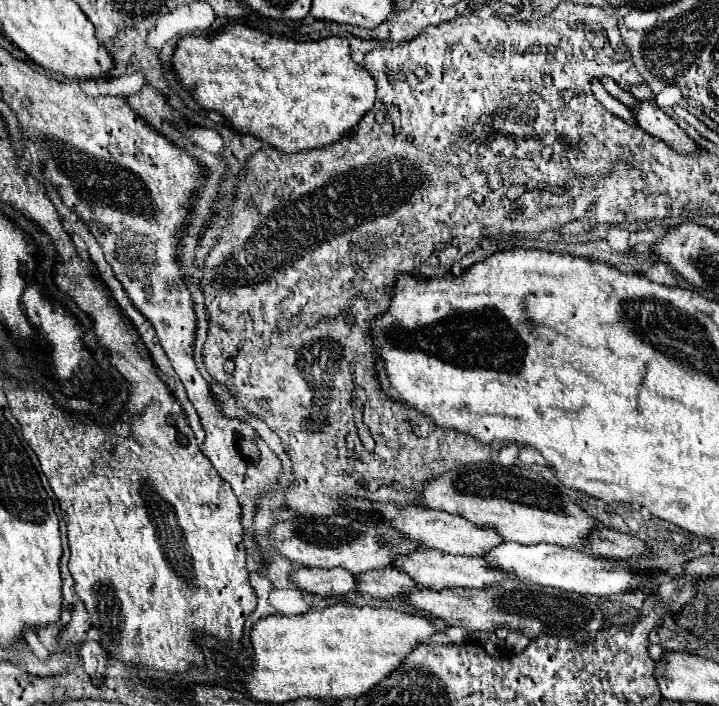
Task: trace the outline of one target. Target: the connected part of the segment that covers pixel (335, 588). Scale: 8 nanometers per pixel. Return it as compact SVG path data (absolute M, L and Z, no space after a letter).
M294 569L292 581L296 587L316 595L346 595L356 591L356 577L346 569Z

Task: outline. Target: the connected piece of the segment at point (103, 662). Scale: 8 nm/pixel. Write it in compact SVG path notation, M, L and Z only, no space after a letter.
M86 641L80 647L80 657L82 657L82 667L84 667L84 671L90 679L100 681L100 679L106 677L108 659L106 659L104 651L100 649L98 641Z

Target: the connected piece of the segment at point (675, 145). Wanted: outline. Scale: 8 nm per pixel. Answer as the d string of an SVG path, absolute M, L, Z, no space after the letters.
M642 101L642 105L640 107L634 107L632 111L636 113L638 125L646 133L662 139L674 151L678 151L682 155L694 155L698 151L696 141L690 139L688 133L682 127L678 127L678 123L672 117L668 117L656 103Z

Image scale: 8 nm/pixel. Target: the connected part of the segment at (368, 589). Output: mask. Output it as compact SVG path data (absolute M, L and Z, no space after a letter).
M382 569L382 571L368 571L368 573L362 573L362 575L356 575L360 577L360 595L372 595L374 599L394 599L394 597L404 597L408 591L416 589L416 581L410 579L406 573L400 573L398 569Z

